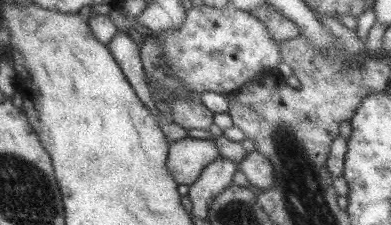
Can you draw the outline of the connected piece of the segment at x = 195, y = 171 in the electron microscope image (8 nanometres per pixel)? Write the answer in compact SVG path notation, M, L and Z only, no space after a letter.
M183 137L168 144L165 165L176 184L189 186L198 179L203 168L217 158L221 155L214 138Z

